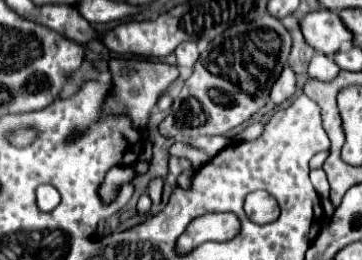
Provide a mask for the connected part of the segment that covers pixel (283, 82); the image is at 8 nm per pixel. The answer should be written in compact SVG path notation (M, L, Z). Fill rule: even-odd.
M285 67L283 73L279 75L279 79L275 81L273 89L271 89L271 99L273 99L273 103L281 105L283 101L291 99L291 97L295 95L295 91L297 91L297 79L295 79L295 73L293 73L291 67Z

